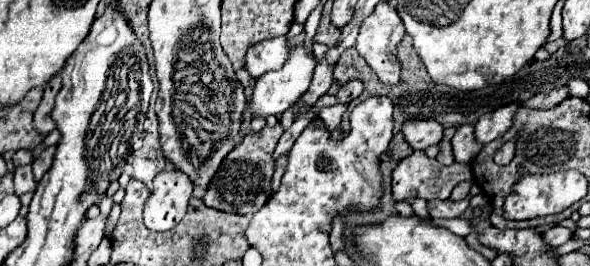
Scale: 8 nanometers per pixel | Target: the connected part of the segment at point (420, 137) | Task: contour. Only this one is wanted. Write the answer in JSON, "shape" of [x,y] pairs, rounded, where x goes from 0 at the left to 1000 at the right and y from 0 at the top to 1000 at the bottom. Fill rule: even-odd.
{"shape":[[[697,451],[683,466],[683,511],[686,534],[700,564],[720,564],[724,549],[744,541],[751,511],[751,474],[741,466],[737,451]]]}

